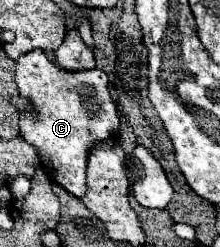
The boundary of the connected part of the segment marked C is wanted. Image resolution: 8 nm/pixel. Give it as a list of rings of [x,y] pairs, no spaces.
[[[34,49],[16,59],[16,85],[20,95],[28,101],[28,111],[20,113],[20,137],[38,149],[40,163],[46,175],[54,183],[62,185],[70,195],[82,199],[82,195],[86,195],[86,171],[90,149],[96,145],[96,141],[110,139],[120,125],[114,101],[108,91],[108,75],[100,69],[78,73],[64,71],[54,61],[50,61],[42,49]]]

